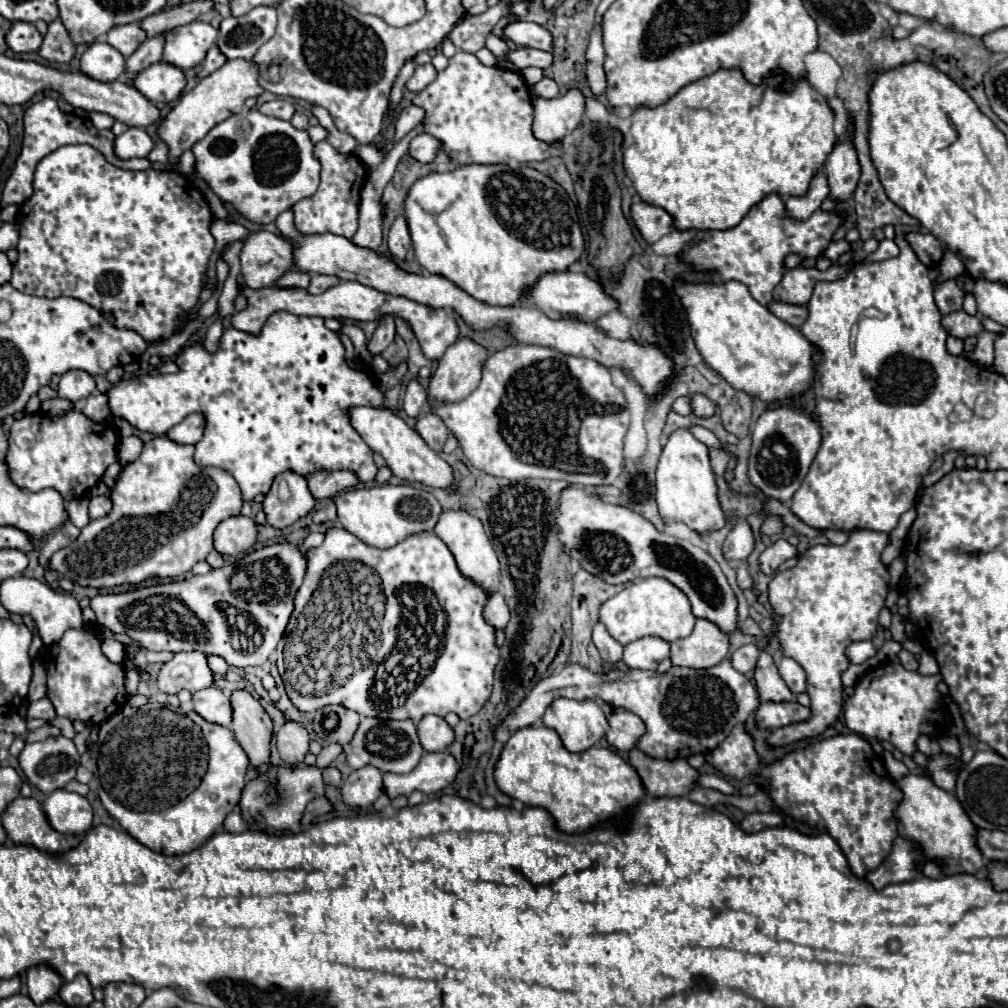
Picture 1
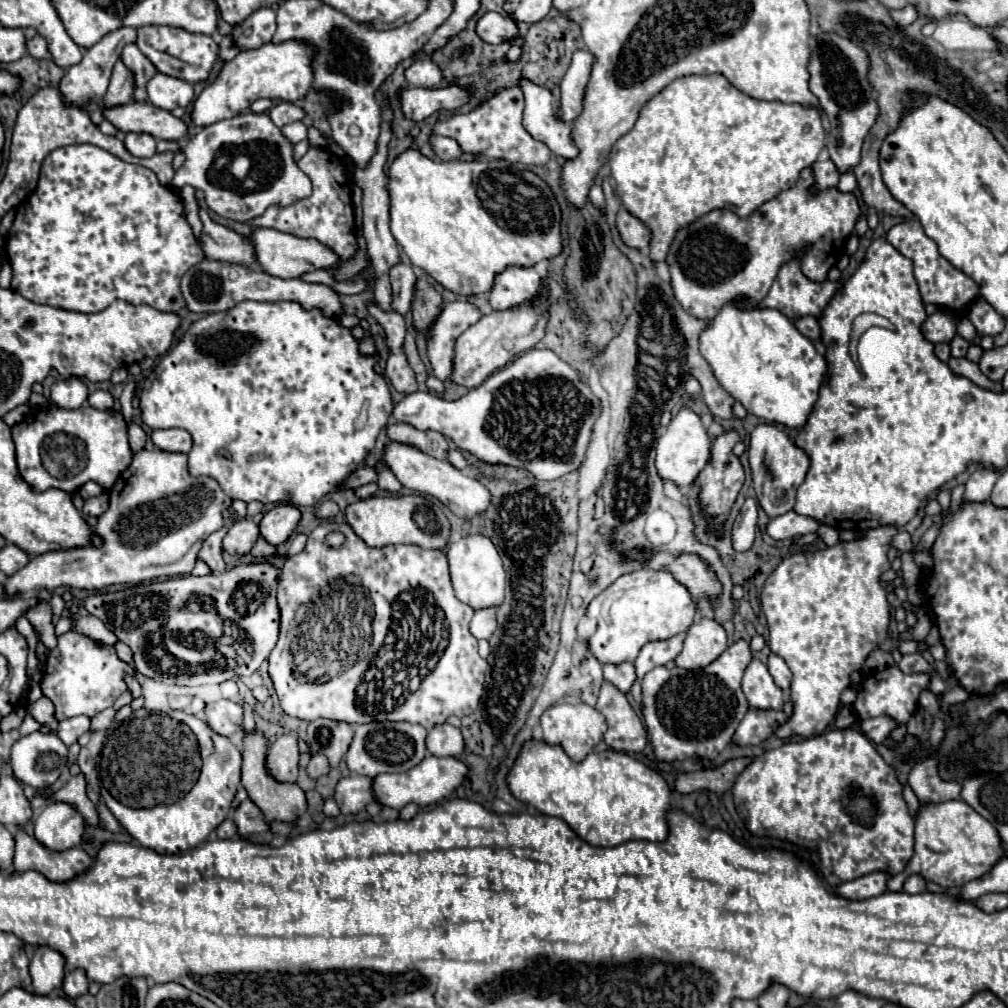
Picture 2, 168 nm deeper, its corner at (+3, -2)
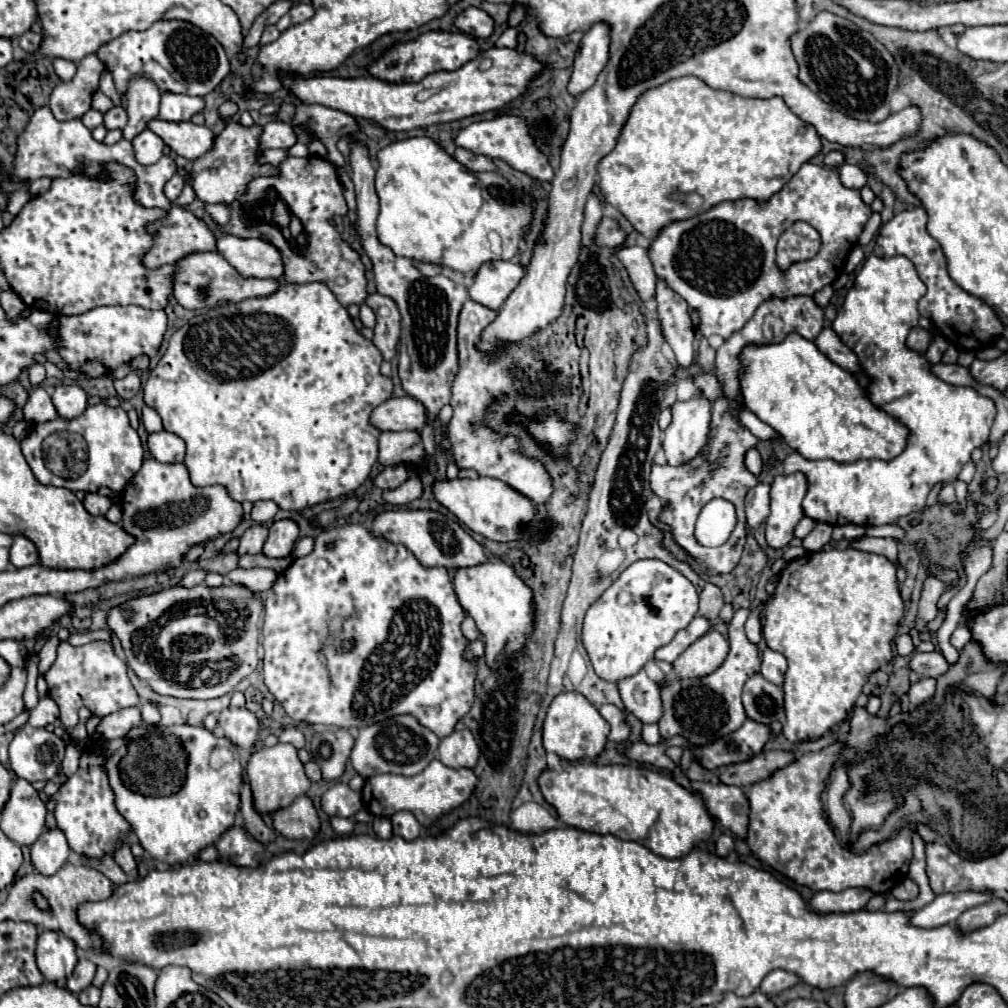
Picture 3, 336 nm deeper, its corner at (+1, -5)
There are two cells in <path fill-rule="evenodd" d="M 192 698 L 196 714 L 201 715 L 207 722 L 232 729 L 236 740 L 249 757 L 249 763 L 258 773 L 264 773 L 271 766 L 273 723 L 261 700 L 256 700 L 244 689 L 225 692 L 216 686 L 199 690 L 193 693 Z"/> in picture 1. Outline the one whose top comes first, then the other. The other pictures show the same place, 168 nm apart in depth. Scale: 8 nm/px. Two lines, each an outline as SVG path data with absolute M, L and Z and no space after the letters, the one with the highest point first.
M211 686L193 693L192 698L196 714L201 715L207 722L231 727L233 708L229 692Z
M242 689L229 692L233 708L230 729L258 773L271 766L273 723L261 700Z

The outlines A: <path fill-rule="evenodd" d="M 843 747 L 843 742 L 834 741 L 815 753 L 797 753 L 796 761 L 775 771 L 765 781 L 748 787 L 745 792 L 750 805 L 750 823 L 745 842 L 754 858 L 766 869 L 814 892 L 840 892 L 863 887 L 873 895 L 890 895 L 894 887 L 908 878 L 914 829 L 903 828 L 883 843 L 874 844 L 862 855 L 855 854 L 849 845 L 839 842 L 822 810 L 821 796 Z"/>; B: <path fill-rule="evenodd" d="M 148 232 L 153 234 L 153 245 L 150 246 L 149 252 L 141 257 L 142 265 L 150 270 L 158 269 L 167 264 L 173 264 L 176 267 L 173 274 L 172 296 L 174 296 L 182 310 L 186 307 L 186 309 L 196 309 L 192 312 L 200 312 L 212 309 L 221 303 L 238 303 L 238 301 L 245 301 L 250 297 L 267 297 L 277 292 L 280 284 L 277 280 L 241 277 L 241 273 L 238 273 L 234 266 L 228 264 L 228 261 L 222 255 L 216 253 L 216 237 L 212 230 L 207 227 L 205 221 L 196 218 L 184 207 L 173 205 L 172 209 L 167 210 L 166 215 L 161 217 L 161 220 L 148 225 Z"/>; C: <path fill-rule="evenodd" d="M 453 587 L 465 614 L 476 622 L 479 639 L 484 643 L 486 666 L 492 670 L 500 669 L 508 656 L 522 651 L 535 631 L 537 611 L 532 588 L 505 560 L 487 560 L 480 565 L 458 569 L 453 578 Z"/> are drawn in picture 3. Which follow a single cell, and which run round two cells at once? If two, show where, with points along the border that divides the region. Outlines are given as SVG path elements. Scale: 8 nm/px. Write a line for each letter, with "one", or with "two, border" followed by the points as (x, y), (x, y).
A: one
B: two, border (214, 251), (190, 252), (172, 263)
C: one

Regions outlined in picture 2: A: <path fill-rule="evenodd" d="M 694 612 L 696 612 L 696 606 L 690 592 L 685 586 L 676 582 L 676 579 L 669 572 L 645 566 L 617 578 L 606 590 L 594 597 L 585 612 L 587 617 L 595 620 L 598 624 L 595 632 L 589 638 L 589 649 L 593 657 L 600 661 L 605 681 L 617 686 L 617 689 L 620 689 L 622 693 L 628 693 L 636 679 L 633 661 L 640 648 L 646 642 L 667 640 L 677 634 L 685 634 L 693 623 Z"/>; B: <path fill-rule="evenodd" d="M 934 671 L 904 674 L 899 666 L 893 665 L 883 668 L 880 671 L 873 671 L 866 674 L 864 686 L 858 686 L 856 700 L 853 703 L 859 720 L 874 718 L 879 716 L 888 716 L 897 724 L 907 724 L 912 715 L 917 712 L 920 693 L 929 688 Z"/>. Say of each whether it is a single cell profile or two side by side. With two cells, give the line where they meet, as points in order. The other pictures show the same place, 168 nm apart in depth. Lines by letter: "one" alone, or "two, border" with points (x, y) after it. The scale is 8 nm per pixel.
A: two, border (632, 663), (624, 660), (618, 663), (607, 662), (601, 664)
B: one

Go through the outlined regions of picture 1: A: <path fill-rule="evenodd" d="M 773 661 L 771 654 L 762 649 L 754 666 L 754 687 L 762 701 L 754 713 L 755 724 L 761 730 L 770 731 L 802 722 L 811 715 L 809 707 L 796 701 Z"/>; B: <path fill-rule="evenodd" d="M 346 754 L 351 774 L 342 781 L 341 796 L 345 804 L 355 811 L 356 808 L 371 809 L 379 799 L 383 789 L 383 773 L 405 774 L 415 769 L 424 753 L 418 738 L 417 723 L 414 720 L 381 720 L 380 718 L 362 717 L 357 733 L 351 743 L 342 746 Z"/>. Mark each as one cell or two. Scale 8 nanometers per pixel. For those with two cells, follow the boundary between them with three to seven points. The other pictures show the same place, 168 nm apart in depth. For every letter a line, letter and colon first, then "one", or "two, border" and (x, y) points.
A: two, border (794, 697), (790, 701), (762, 702)
B: two, border (352, 771), (359, 767), (370, 765), (376, 767), (382, 773)

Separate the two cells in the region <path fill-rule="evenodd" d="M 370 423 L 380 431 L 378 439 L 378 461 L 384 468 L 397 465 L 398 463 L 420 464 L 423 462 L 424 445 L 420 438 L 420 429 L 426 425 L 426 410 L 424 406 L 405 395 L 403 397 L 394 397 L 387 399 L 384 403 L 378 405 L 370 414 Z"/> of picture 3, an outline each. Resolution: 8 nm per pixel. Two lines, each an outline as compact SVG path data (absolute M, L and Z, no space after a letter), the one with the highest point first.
M408 395L387 399L372 411L369 420L380 432L420 432L427 421L424 406Z
M386 431L378 439L378 461L384 468L398 463L423 462L424 445L419 432Z

